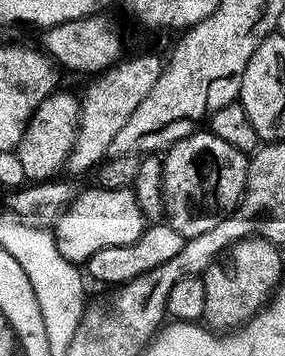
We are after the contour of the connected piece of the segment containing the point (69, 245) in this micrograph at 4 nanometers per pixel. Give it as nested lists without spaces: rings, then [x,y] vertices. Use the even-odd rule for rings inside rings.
[[[93,188],[79,193],[55,227],[56,243],[66,260],[82,266],[98,252],[110,247],[128,247],[144,234],[146,219],[131,189]]]

